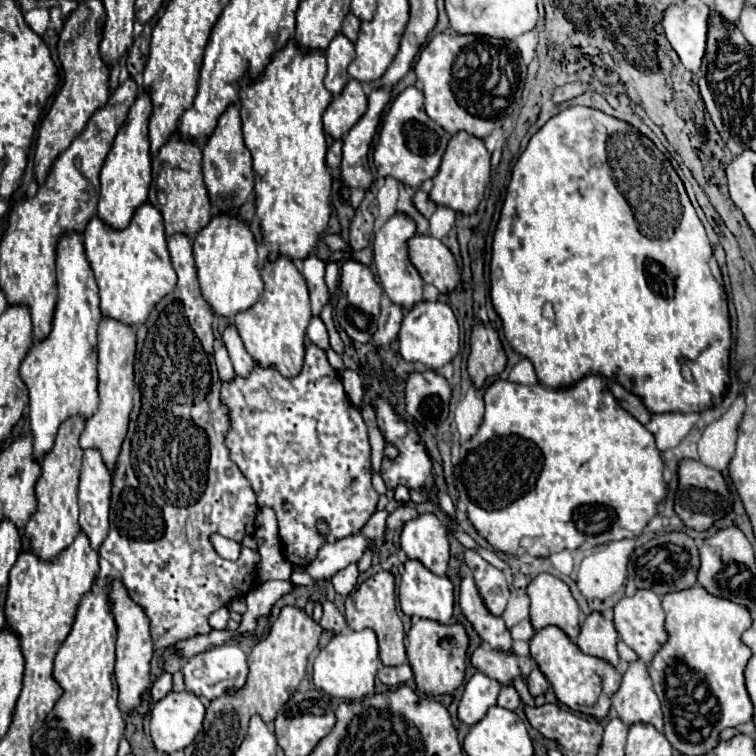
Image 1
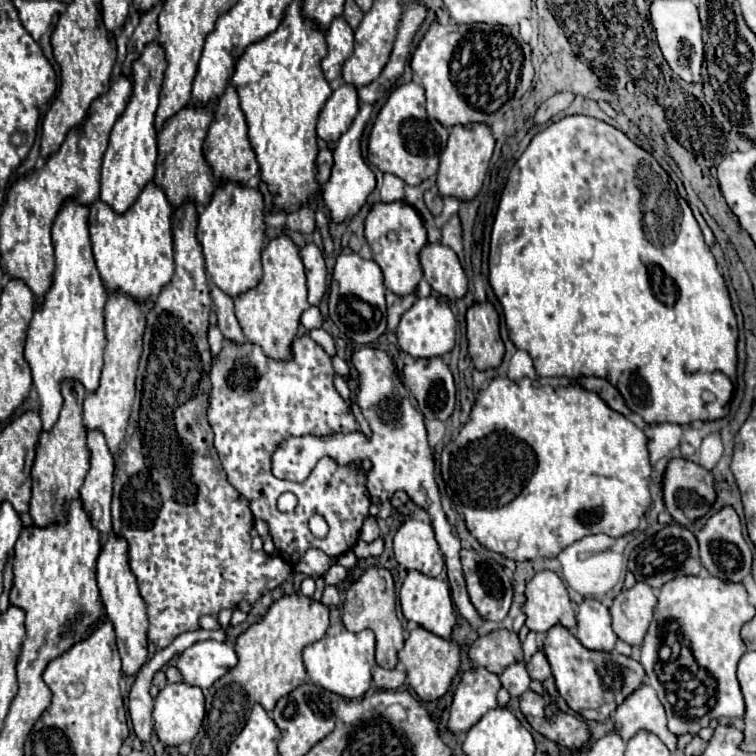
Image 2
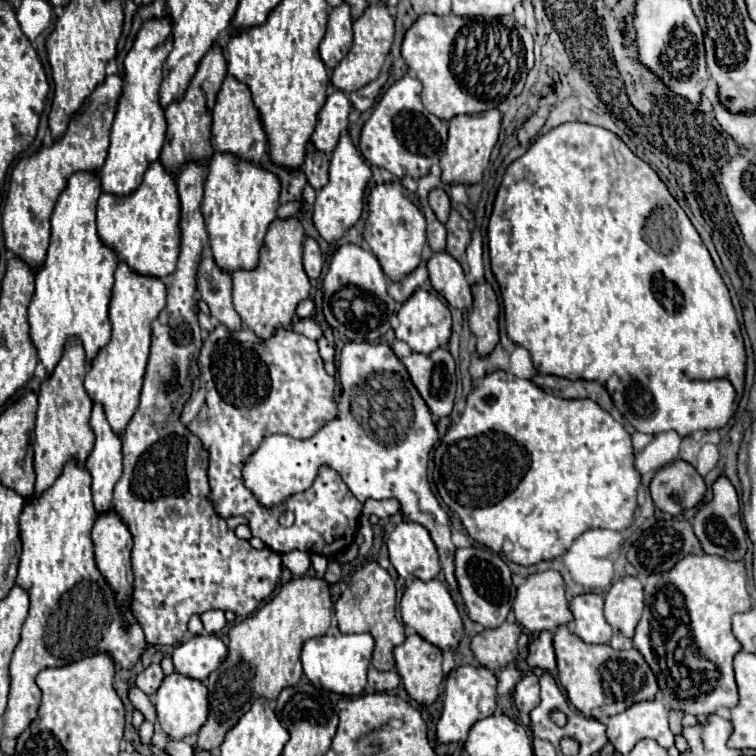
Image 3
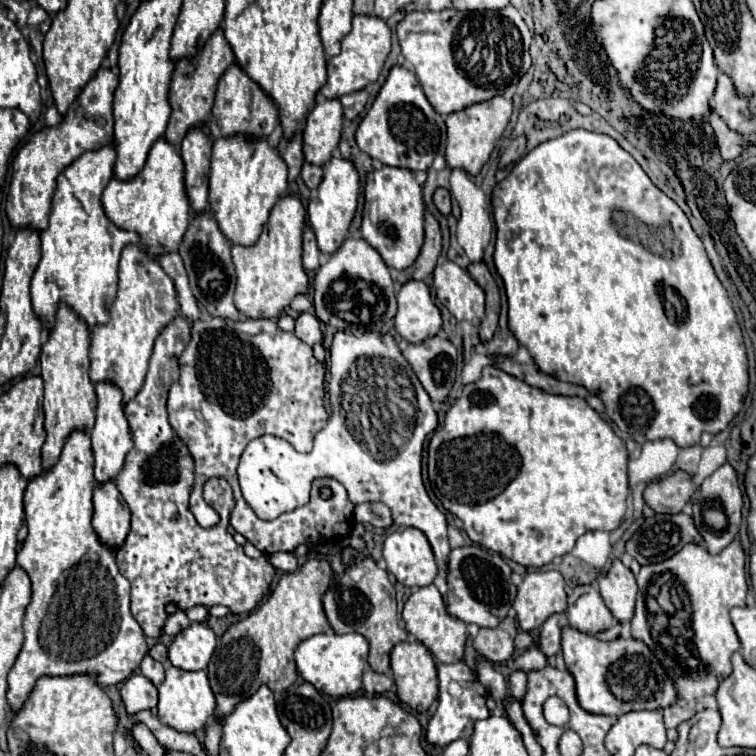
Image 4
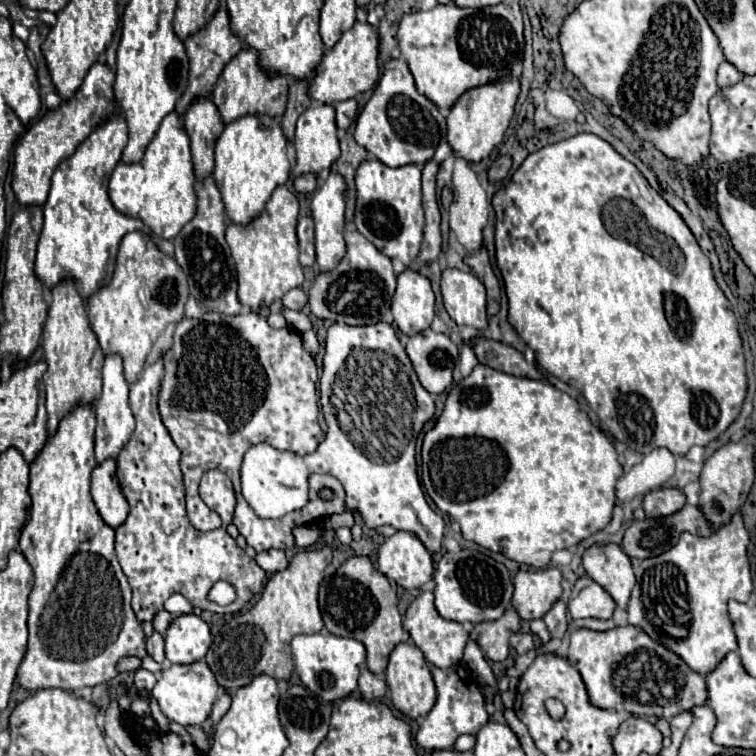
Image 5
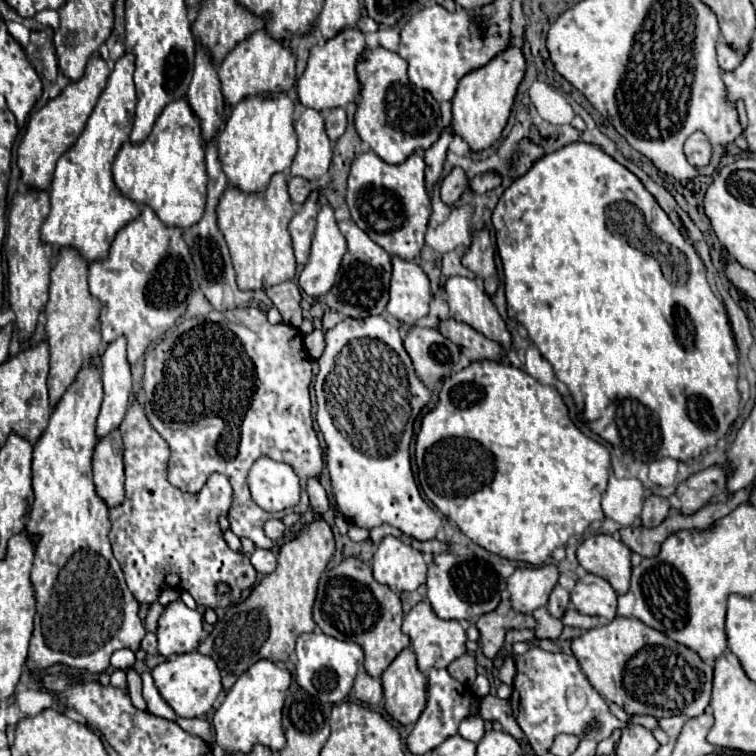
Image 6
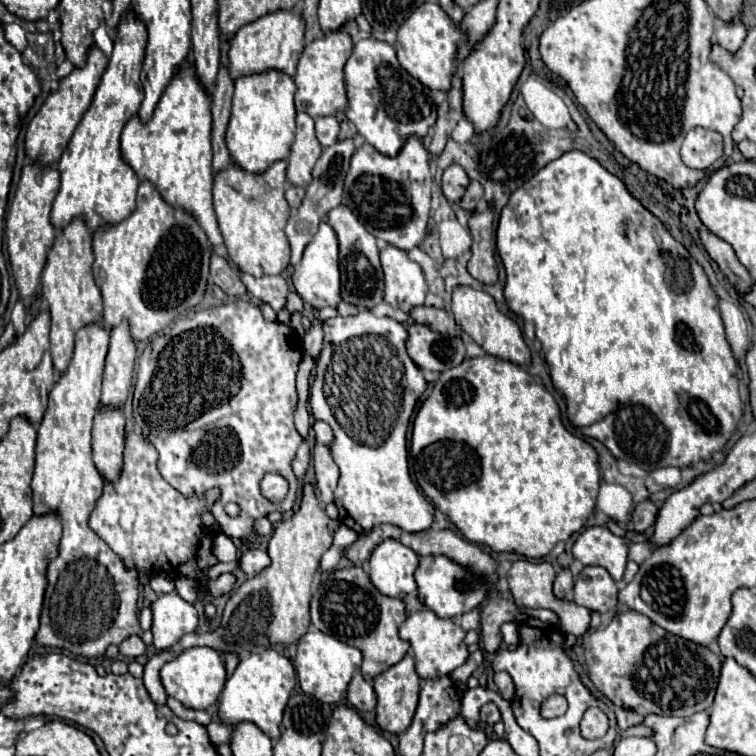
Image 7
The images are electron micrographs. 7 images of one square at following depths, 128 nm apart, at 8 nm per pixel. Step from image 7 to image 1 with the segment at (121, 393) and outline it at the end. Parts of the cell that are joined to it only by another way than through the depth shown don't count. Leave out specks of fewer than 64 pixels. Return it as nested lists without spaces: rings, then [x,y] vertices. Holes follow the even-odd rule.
[[[96,448],[84,450],[84,464],[78,488],[80,528],[88,534],[94,550],[100,548],[108,536],[110,510],[110,470],[106,468]]]

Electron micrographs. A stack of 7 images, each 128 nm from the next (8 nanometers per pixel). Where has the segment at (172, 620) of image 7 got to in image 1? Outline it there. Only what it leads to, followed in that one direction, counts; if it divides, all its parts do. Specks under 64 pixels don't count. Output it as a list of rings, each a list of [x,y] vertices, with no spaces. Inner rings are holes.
[[[234,642],[224,644],[224,646],[214,646],[214,648],[208,648],[208,650],[196,654],[196,656],[188,658],[182,664],[182,674],[184,674],[184,680],[186,680],[188,692],[192,692],[196,696],[202,696],[206,700],[214,700],[226,688],[232,688],[232,686],[240,688],[246,682],[246,676],[248,676],[246,654]]]

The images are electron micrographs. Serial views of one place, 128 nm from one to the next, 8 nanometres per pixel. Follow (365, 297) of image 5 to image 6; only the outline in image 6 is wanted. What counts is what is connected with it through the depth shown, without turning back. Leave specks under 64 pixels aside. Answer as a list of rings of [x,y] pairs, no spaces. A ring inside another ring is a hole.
[[[354,220],[338,222],[338,228],[348,242],[348,250],[342,258],[336,286],[332,288],[332,292],[328,292],[324,304],[340,312],[342,316],[352,316],[352,318],[382,314],[388,304],[388,284],[390,284],[390,270],[392,270],[388,252],[380,248],[374,240],[370,240],[370,236],[362,228],[358,228]]]

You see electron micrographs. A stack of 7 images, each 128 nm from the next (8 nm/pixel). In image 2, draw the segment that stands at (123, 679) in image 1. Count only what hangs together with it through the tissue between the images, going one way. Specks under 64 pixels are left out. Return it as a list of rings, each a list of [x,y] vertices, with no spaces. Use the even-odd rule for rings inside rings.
[[[108,534],[104,540],[104,546],[98,556],[98,588],[100,588],[100,598],[106,608],[108,620],[114,624],[116,632],[116,642],[118,642],[118,652],[122,658],[122,672],[136,676],[140,666],[146,662],[148,656],[148,640],[146,640],[146,630],[148,630],[148,618],[146,618],[146,608],[144,600],[138,592],[136,576],[130,570],[128,564],[128,542],[126,538],[118,534]]]

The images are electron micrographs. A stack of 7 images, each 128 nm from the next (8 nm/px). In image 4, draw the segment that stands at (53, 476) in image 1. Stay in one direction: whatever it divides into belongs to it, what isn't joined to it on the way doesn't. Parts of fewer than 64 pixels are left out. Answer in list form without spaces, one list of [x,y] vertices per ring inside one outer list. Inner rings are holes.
[[[60,304],[56,320],[48,342],[42,346],[40,366],[44,380],[44,428],[46,444],[42,448],[42,466],[50,468],[64,446],[64,440],[72,430],[90,430],[96,416],[96,392],[94,382],[90,380],[90,330],[88,324],[68,306]]]

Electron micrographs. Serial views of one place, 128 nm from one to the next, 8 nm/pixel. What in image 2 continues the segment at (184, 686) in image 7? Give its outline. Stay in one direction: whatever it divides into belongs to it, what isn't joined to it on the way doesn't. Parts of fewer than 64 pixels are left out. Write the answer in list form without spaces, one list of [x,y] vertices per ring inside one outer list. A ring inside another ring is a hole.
[[[186,682],[166,684],[160,690],[160,694],[156,696],[156,700],[154,700],[154,712],[152,712],[154,730],[156,730],[162,744],[180,746],[184,742],[190,742],[196,736],[196,732],[202,726],[204,714],[206,714],[206,710],[204,710],[204,694],[202,694],[202,690],[198,686],[190,686]]]

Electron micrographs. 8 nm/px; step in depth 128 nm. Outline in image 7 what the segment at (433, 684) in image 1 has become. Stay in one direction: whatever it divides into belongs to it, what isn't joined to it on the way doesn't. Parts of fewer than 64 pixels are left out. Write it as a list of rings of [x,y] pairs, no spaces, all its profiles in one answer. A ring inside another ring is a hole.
[[[406,654],[398,664],[382,672],[380,676],[374,678],[374,692],[378,698],[376,704],[376,724],[390,734],[402,734],[408,724],[412,722],[416,704],[418,704],[418,690],[420,690],[420,678],[414,670],[414,658],[412,654]]]

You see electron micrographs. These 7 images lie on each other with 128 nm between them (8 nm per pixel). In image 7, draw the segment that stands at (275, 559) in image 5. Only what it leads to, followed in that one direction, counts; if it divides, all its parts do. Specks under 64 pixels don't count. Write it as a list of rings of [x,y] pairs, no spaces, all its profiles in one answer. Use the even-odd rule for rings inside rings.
[[[244,548],[238,562],[240,562],[240,570],[246,576],[254,576],[256,572],[264,570],[270,564],[270,558],[268,558],[266,550],[260,550],[260,548]]]

